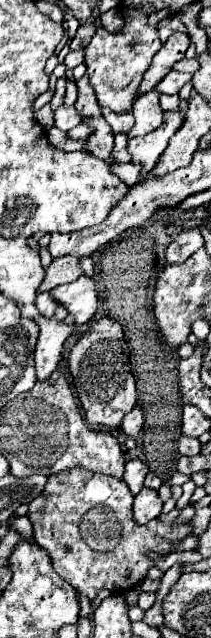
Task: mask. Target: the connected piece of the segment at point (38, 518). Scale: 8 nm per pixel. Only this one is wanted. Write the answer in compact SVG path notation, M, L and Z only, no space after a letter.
M73 468L65 470L63 474L53 474L49 476L49 482L31 504L29 504L29 520L33 524L33 534L35 542L49 554L51 564L55 572L67 580L77 592L83 592L89 600L97 596L99 590L107 588L113 594L127 592L135 588L149 572L155 562L147 556L149 552L167 556L175 550L177 544L181 544L189 534L191 534L191 522L161 522L157 518L157 524L143 524L139 526L133 520L133 500L135 496L127 488L123 480L117 480L113 476L105 474L95 474L83 468Z

